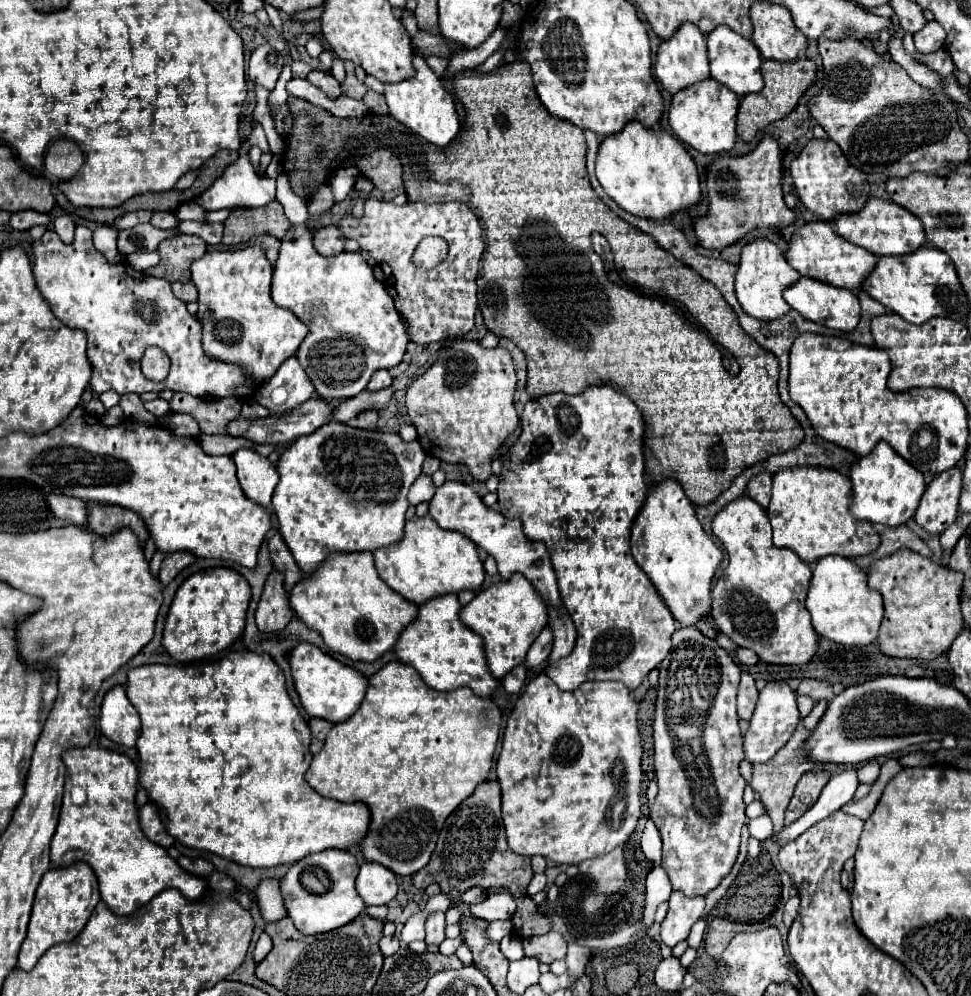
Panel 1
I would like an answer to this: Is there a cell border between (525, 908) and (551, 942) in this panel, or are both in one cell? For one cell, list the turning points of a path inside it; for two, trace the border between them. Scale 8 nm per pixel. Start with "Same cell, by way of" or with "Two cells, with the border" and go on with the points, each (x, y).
Two cells, with the border (523, 940), (534, 938), (535, 936), (545, 935), (546, 933), (549, 933), (551, 930), (555, 928)

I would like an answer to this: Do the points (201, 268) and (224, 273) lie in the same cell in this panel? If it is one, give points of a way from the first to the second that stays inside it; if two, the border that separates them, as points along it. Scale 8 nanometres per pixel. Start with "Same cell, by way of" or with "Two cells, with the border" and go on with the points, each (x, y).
Same cell, by way of (214, 272)

